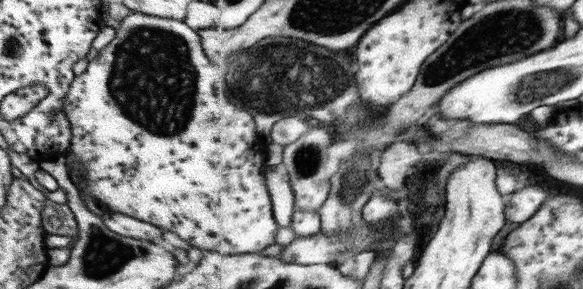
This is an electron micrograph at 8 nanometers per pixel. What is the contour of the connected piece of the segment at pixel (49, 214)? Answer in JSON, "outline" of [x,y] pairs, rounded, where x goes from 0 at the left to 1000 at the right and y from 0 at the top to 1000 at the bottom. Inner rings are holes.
{"outline":[[[79,689],[75,723],[69,730],[69,768],[77,810],[82,813],[132,813],[132,775],[123,734],[111,706]]]}

